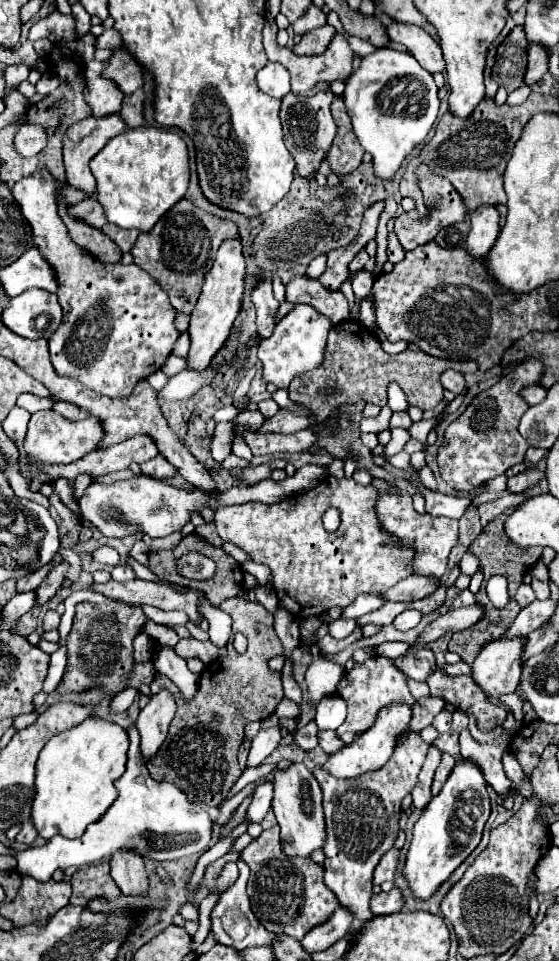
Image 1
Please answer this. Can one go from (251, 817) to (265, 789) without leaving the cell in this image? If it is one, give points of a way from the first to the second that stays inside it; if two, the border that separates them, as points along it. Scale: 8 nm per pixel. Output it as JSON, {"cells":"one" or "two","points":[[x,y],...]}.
{"cells":"one","points":[[263,803]]}

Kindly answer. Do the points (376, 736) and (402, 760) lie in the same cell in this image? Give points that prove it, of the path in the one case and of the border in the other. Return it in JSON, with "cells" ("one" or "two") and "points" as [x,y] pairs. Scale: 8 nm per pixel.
{"cells":"two","points":[[322,767],[336,778],[355,778],[382,768],[388,760],[391,760],[397,746]]}

